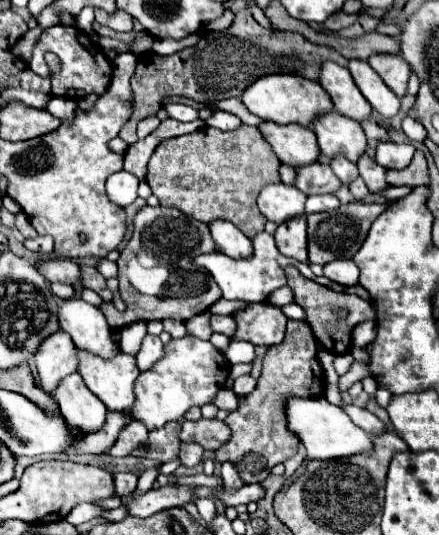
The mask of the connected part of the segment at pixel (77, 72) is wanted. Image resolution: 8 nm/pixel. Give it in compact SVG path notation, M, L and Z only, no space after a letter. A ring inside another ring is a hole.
M56 25L56 27L44 29L44 33L40 35L40 39L34 47L34 53L32 53L32 59L30 59L28 65L36 75L48 77L52 81L52 93L54 95L70 97L70 99L80 99L80 97L86 97L90 93L104 95L110 87L110 81L112 81L112 65L110 65L108 57L100 51L98 45L92 43L92 39L84 31L80 31L76 27ZM46 51L52 51L60 57L62 71L58 75L48 73L48 67L46 67L46 61L44 61ZM96 59L100 59L100 63Z

